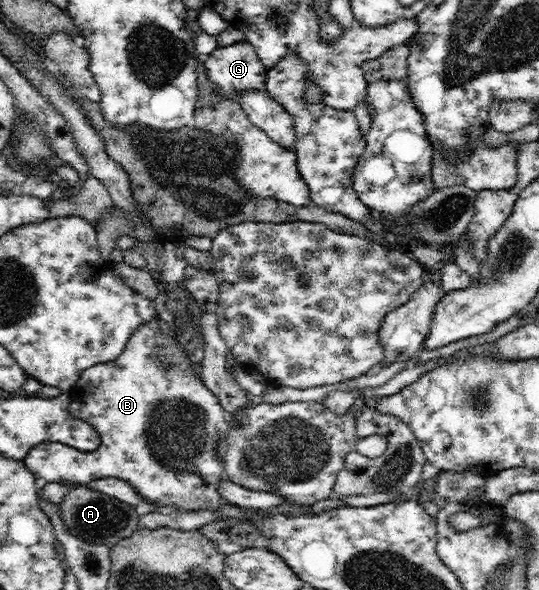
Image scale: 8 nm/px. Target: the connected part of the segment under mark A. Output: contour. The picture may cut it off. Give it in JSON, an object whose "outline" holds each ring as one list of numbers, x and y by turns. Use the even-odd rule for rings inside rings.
{"outline":[[87,485,72,486,65,493,63,501,59,503,59,511,63,524,74,537,93,545,109,545,110,547,120,540,131,537,138,530,137,525,142,512,136,506,119,501,101,491,93,490]]}

